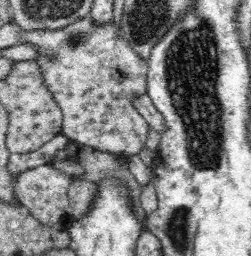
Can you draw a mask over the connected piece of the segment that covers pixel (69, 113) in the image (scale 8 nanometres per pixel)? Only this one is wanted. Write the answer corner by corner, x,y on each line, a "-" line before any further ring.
89,17
68,25
58,31
23,31
19,34
19,43
34,42
40,48
37,64
42,67
46,86
54,94
63,113
61,133
72,138
74,142
119,156
138,154
145,147
146,133
149,125
137,112
131,99
138,94
146,94
146,73
148,61
142,59
128,44
119,37
113,23
94,25

